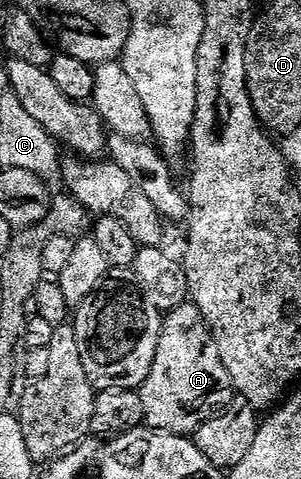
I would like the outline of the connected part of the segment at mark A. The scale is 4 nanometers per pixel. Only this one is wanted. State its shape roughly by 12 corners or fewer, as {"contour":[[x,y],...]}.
{"contour":[[164,313],[144,427],[192,437],[235,389],[203,314]]}

